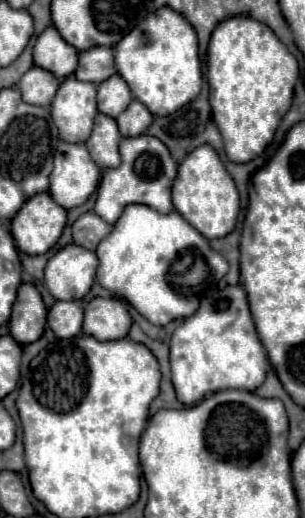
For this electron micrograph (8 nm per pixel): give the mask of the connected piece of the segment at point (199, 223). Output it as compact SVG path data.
M200 145L192 153L186 155L186 159L178 167L178 175L172 187L172 203L178 213L194 227L198 233L202 233L206 239L218 239L230 233L236 225L240 199L238 189L224 169L218 153L210 145Z

